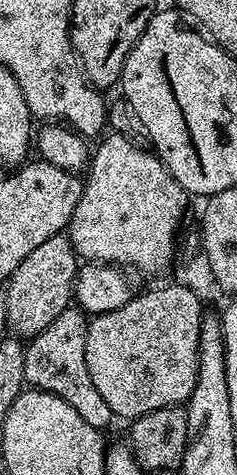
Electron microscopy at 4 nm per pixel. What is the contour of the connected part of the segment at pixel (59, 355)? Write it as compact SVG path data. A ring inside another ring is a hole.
M70 307L46 327L37 337L27 342L24 354L26 355L25 382L31 388L41 389L47 393L58 395L58 399L66 399L90 427L104 431L107 425L114 421L112 412L102 399L102 394L94 388L90 380L90 371L86 371L86 331L89 318L83 309Z

